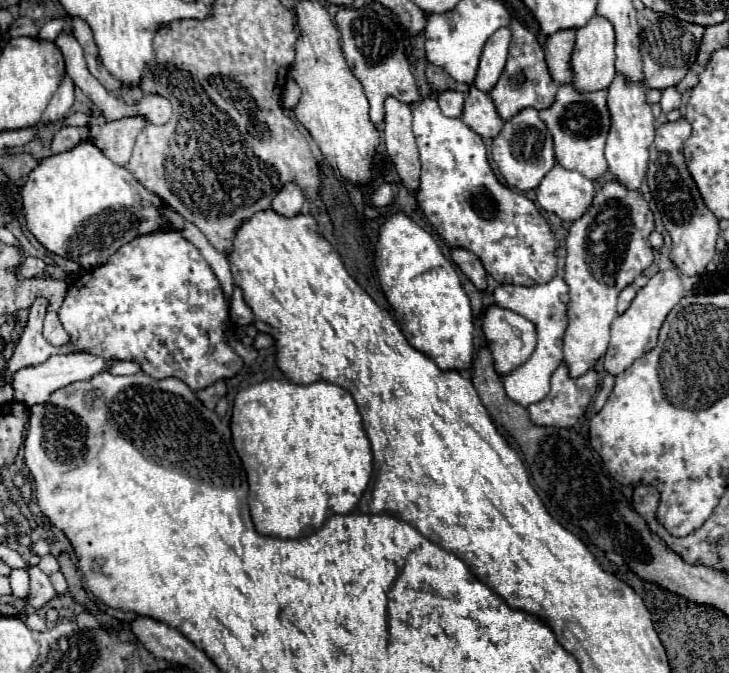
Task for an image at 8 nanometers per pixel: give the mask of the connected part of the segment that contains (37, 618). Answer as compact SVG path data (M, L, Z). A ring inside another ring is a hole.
M39 613L25 615L23 619L25 619L25 625L27 625L29 629L33 629L33 631L45 631L45 629L47 629L47 621L45 621L45 617L39 615Z

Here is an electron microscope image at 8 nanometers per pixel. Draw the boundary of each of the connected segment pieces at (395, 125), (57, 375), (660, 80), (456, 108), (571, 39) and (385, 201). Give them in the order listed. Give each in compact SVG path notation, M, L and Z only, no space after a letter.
M395 97L385 99L385 145L401 181L415 191L419 187L421 165L415 135L411 131L411 119L411 105L401 103Z
M71 353L71 355L53 355L49 357L45 363L37 365L37 367L27 367L27 369L21 369L13 375L13 389L15 389L15 401L31 407L31 405L37 405L37 403L45 403L47 397L69 385L69 383L75 383L75 381L85 381L85 379L91 379L93 375L97 373L103 373L109 369L109 361L103 359L103 357L97 357L97 355L91 355L91 353Z
M641 9L637 13L637 19L641 25L641 55L643 55L645 85L661 91L667 87L675 87L693 65L705 27L679 21L663 13L655 13L651 9Z
M443 91L439 97L439 107L443 111L443 115L447 117L461 117L463 113L463 93L459 91Z
M575 29L557 31L547 39L545 59L553 81L559 85L573 81L573 71L571 71L573 45L575 45Z
M383 184L375 189L371 195L372 204L376 207L385 207L392 202L393 192L390 184Z

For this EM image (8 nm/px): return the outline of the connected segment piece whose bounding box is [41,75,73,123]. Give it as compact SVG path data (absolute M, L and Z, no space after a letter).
M65 75L61 85L59 85L59 89L57 89L57 93L49 101L47 109L43 111L41 121L43 123L57 123L57 121L61 121L63 117L69 115L71 105L73 105L73 81L71 81L69 75Z

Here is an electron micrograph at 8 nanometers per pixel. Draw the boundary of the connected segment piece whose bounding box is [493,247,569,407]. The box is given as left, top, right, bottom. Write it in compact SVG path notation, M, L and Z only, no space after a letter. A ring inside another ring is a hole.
M565 247L557 249L557 275L545 283L545 285L533 285L533 287L517 287L517 285L499 285L495 289L495 303L499 307L511 309L523 317L527 317L529 321L535 323L537 327L537 347L533 351L533 355L519 365L517 369L513 369L511 373L507 373L503 377L505 383L505 391L507 395L521 403L523 407L529 407L531 403L541 401L547 393L549 393L549 379L555 373L555 369L561 365L563 361L563 335L565 335L565 325L567 325L567 305L569 305L569 287L563 279L565 273Z

